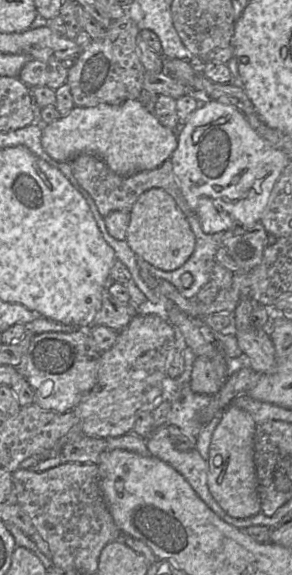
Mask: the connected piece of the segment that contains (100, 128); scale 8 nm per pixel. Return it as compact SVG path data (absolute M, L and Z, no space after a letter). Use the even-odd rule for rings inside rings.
M128 100L120 105L74 107L68 115L45 125L41 137L43 150L57 162L69 163L79 155L89 154L102 159L122 177L158 168L171 158L177 144L177 132L160 124L140 100Z

